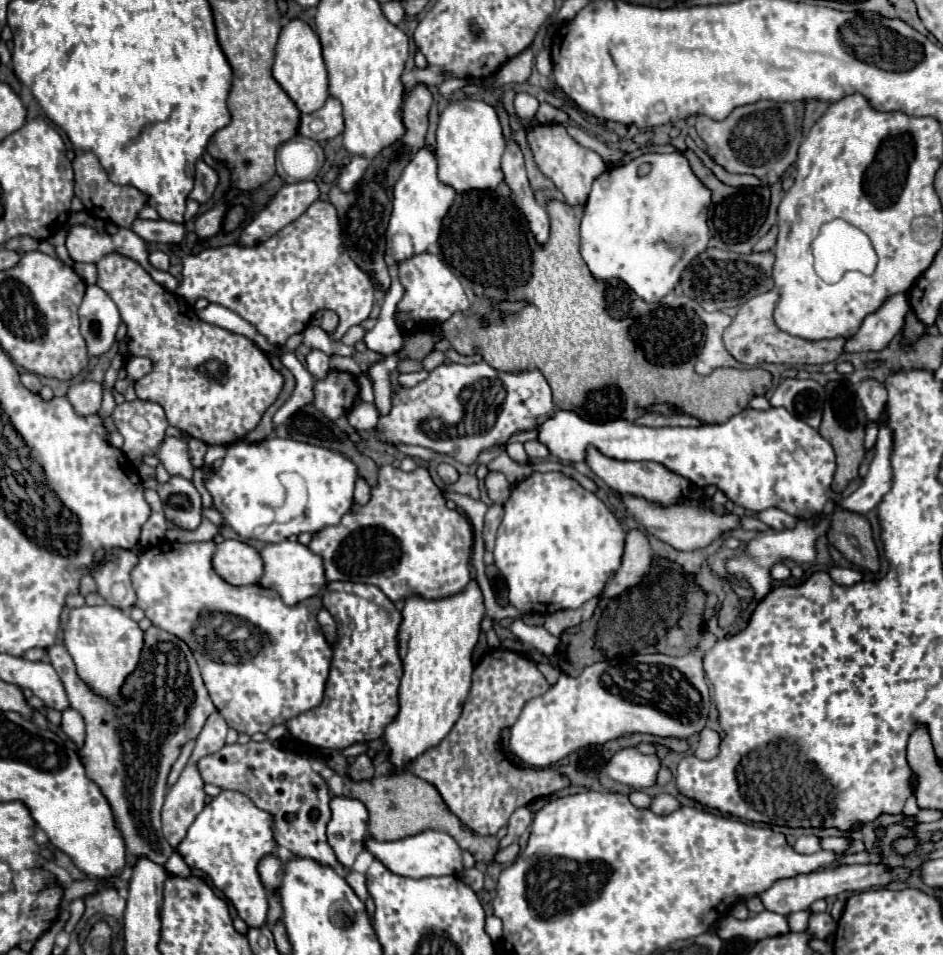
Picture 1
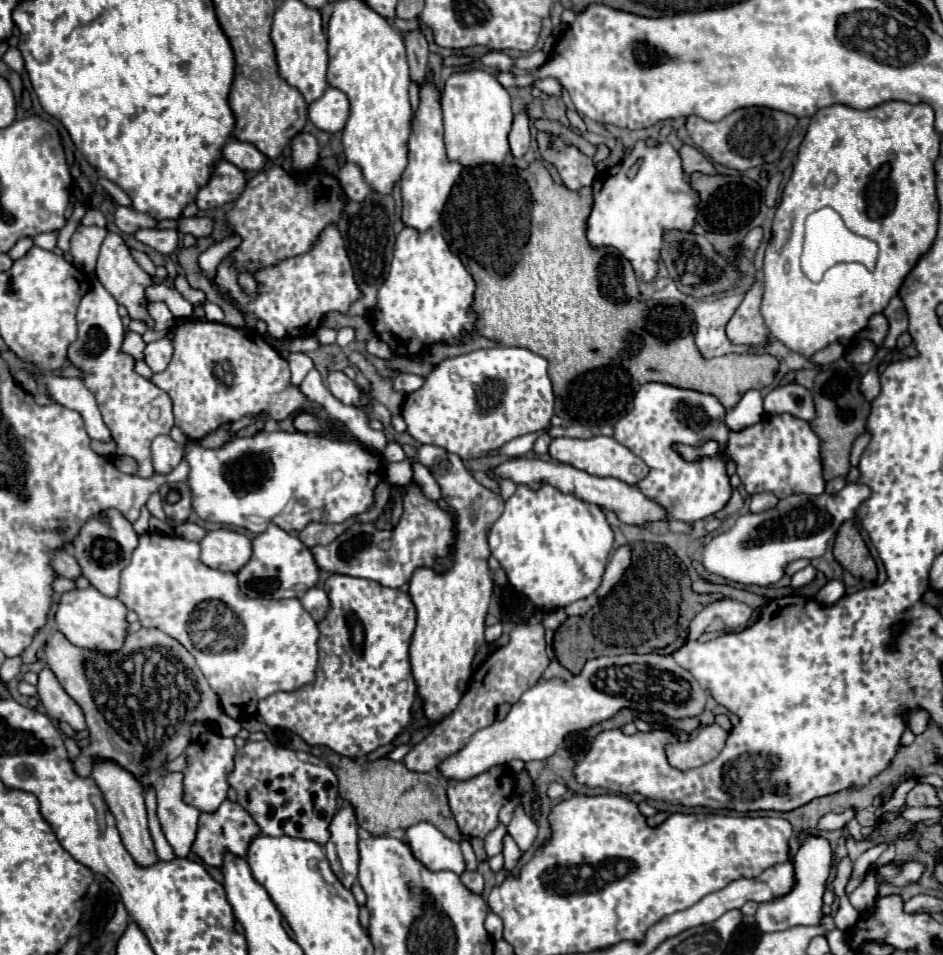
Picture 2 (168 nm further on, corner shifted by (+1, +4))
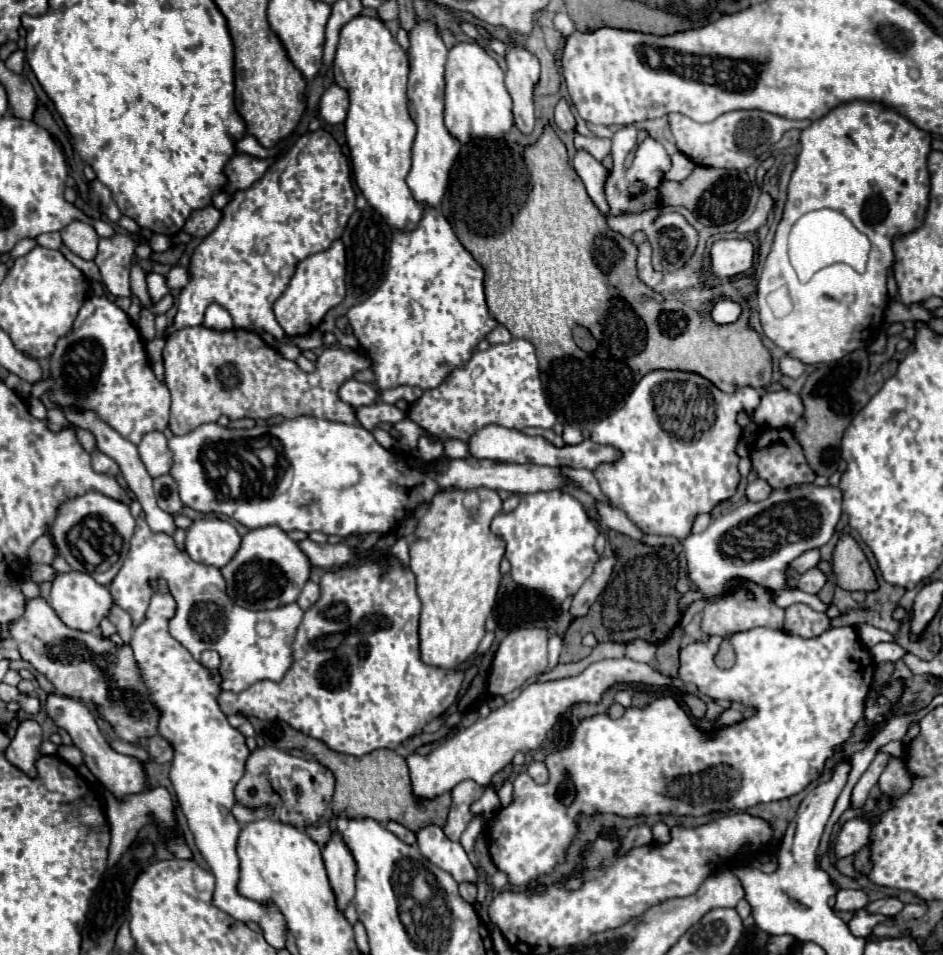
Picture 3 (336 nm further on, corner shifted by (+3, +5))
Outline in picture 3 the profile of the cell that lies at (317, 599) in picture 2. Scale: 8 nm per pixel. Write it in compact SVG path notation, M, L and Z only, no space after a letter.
M308 580L306 582L306 586L302 588L302 592L300 592L300 598L298 598L298 606L302 608L302 610L308 610L316 600L320 598L320 586L316 584L316 582L312 582L312 580Z

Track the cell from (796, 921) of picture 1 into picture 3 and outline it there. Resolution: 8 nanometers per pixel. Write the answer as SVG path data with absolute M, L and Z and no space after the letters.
M840 890L836 894L834 910L862 910L868 904L868 898L862 890Z

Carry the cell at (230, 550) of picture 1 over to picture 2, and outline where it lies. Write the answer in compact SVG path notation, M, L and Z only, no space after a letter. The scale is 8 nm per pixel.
M230 529L208 531L208 535L200 541L200 547L200 559L204 565L234 575L252 557L252 541Z

